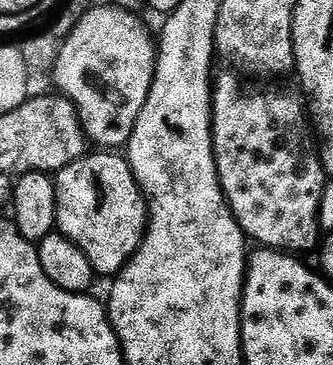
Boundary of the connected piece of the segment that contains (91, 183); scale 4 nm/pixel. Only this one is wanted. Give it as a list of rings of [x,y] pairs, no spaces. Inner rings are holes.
[[[114,151],[94,152],[98,153],[87,152],[71,165],[65,165],[56,174],[59,214],[57,228],[62,236],[76,243],[76,247],[80,247],[84,255],[88,255],[99,278],[113,279],[126,268],[142,246],[148,228],[148,198],[142,192],[142,187],[125,156]]]

